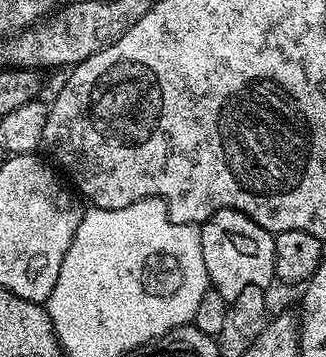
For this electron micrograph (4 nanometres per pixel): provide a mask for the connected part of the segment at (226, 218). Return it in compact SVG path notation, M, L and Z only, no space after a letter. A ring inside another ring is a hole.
M220 210L200 223L203 264L207 264L209 285L226 299L232 300L251 285L268 287L275 278L274 235L255 224L238 210Z

